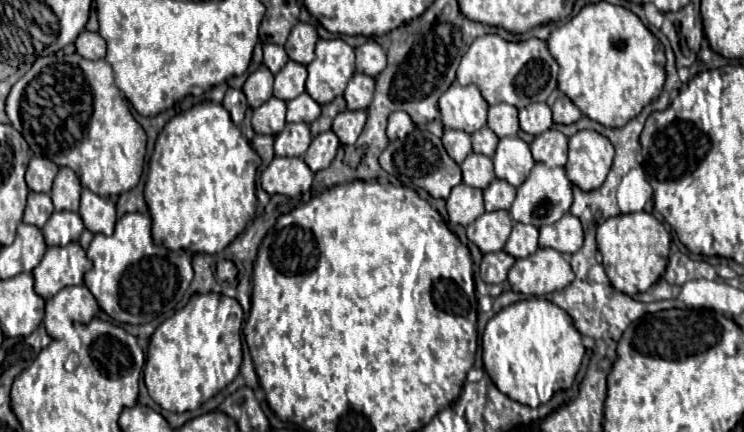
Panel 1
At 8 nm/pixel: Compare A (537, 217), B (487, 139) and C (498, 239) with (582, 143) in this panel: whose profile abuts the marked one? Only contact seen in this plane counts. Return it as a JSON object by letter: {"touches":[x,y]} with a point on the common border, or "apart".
{"A":{"touches":[567,177]},"B":"apart","C":"apart"}

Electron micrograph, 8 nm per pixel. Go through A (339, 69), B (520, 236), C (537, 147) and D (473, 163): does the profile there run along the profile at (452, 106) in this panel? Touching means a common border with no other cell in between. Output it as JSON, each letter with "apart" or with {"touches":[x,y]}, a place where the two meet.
{"A":"apart","B":"apart","C":"apart","D":"apart"}

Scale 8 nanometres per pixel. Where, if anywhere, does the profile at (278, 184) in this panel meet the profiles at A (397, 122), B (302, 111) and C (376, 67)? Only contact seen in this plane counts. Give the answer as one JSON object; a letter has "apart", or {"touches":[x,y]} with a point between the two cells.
{"A":"apart","B":"apart","C":"apart"}

